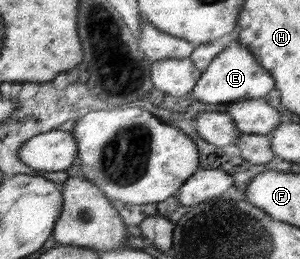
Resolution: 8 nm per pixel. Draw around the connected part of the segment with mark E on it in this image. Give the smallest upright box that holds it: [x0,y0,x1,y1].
[192,40,275,104]

